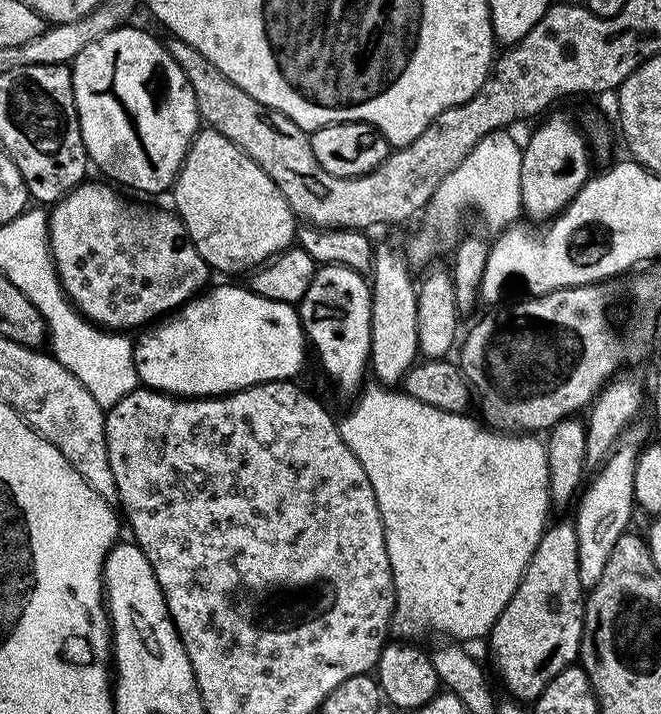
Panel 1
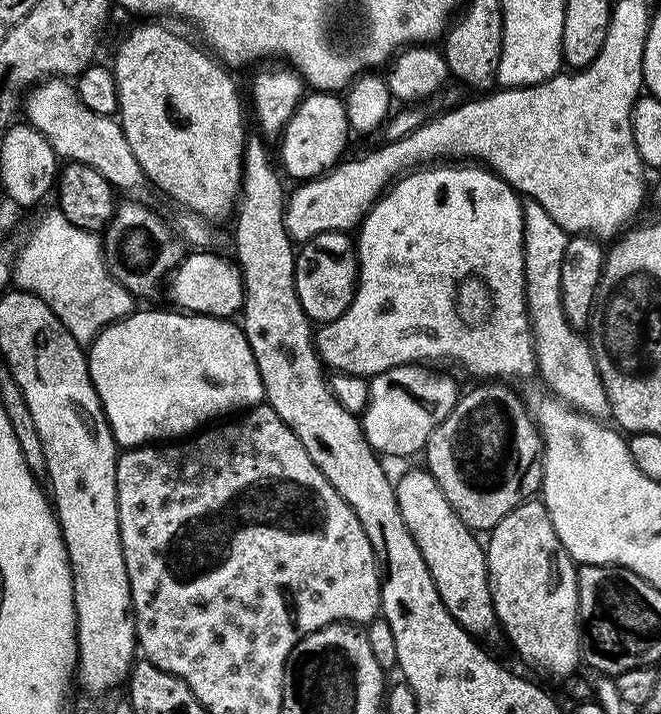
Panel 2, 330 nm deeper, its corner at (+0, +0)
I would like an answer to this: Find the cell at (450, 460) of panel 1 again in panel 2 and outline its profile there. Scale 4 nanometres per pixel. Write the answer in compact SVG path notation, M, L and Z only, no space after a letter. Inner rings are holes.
M525 199L524 206L524 285L528 291L528 318L532 322L532 345L536 348L536 371L539 379L544 379L548 383L547 391L555 396L557 400L564 401L569 408L576 409L577 412L584 412L587 416L604 418L609 415L608 399L606 398L606 390L602 386L602 378L598 374L598 366L592 357L592 345L587 339L584 340L577 329L570 326L570 322L566 318L566 310L562 310L562 258L566 258L566 242L569 238L569 233L562 230L562 226L558 226L558 222L554 222L554 218L550 218L550 214L546 214L546 210L542 210L542 206L538 206L538 202Z

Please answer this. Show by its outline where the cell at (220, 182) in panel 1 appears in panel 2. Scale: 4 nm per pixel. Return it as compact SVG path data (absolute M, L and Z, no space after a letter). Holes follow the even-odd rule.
M140 22L140 25L138 25L137 28L130 29L129 32L121 38L120 45L118 45L116 48L116 57L113 58L112 64L110 63L111 74L116 80L116 106L118 109L120 129L126 134L126 142L130 142L130 150L134 150L134 158L138 158L138 166L142 166L145 181L147 181L149 185L153 184L153 186L156 187L158 191L165 192L165 194L168 195L172 200L177 200L177 202L182 206L181 209L187 210L189 212L194 212L198 216L203 216L204 219L209 222L216 222L216 219L218 219L219 216L224 216L227 214L227 212L229 215L229 213L233 211L234 205L237 203L240 194L240 170L244 167L244 141L246 139L246 131L244 132L244 112L246 116L246 108L245 105L244 108L242 105L240 105L240 92L238 89L236 89L235 82L232 81L231 74L233 75L233 73L229 71L229 69L225 67L221 61L217 60L211 51L205 50L199 43L196 45L194 41L187 40L187 38L184 36L179 36L179 34L176 32L171 32L171 30L168 28L163 28L163 26L160 24L163 23Z

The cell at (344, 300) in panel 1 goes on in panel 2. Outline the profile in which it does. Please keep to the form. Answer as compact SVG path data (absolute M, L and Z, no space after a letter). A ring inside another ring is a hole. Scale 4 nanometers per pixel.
M348 232L318 234L296 253L296 293L302 302L302 310L313 322L327 322L340 317L356 293L357 279L356 254Z

